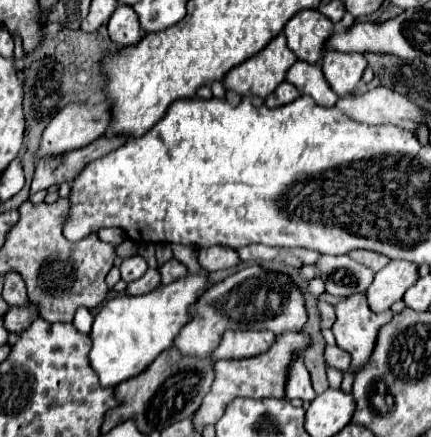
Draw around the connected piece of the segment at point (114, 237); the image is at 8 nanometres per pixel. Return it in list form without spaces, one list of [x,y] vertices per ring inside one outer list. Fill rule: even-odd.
[[[110,227],[110,229],[100,229],[100,231],[98,231],[98,237],[100,237],[102,241],[120,245],[120,243],[124,241],[124,231],[122,231],[122,229],[114,229],[114,227]]]

